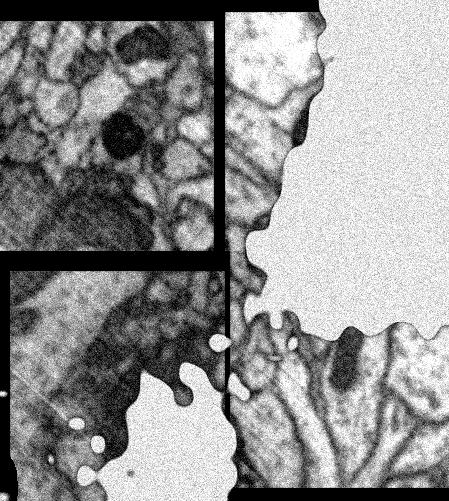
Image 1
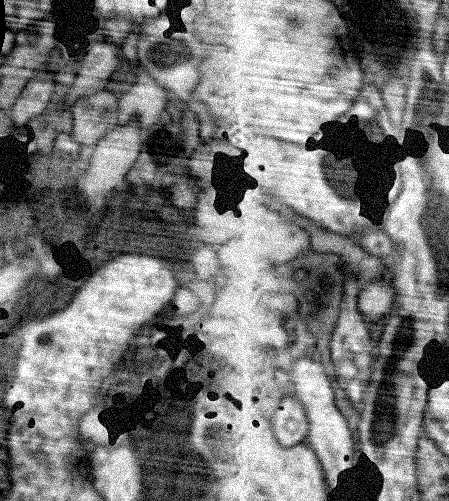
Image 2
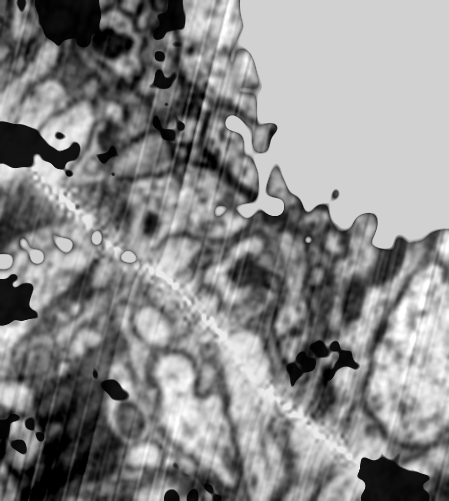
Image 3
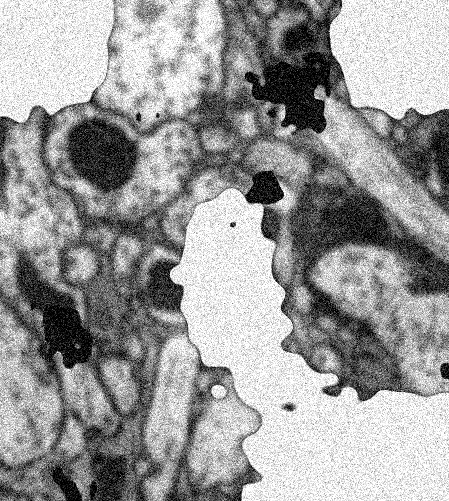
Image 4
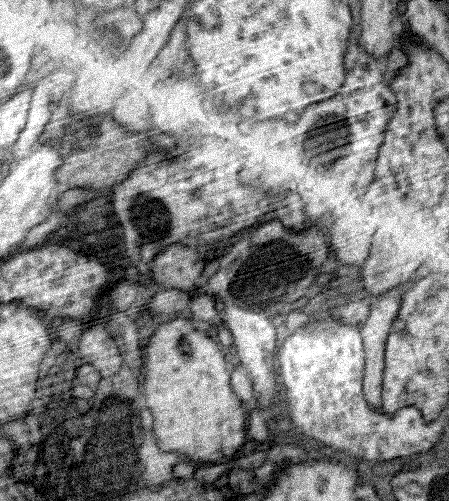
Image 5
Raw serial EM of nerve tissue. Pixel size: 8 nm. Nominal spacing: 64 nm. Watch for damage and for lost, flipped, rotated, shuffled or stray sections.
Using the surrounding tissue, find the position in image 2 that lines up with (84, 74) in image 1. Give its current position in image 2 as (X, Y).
(121, 86)

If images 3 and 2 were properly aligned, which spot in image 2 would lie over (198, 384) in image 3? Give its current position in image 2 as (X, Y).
(279, 430)

